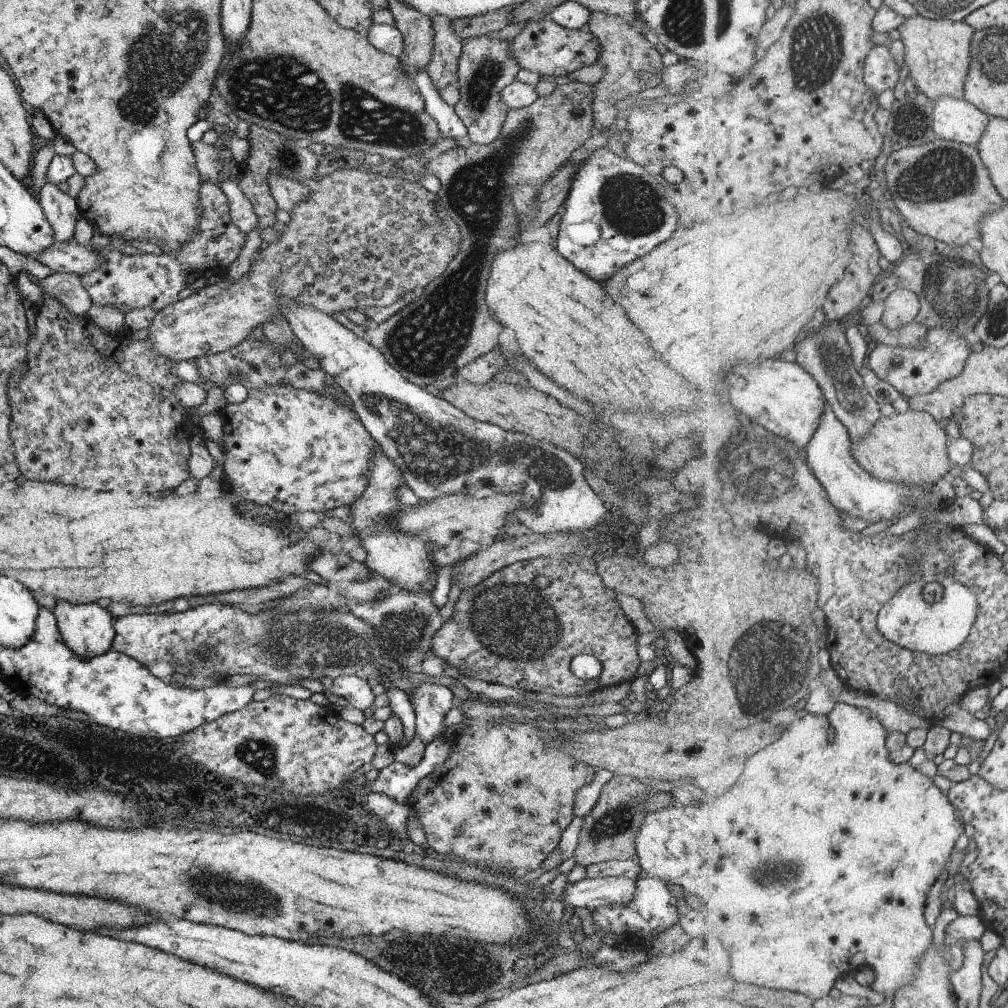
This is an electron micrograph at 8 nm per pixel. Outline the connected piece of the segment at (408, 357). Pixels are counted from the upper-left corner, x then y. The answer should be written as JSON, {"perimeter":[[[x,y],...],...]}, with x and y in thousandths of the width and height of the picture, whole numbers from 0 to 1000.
{"perimeter":[[[574,81],[552,84],[545,95],[534,95],[525,105],[516,108],[504,108],[496,134],[488,142],[478,144],[460,141],[459,144],[430,152],[421,158],[421,168],[438,181],[434,190],[438,204],[443,204],[443,214],[457,228],[455,250],[443,261],[441,270],[422,284],[420,292],[412,300],[404,301],[376,323],[362,327],[364,339],[378,349],[384,361],[410,382],[419,385],[432,376],[446,373],[453,375],[455,365],[494,343],[493,333],[499,327],[499,322],[486,313],[480,295],[485,265],[494,250],[519,242],[524,234],[517,230],[516,212],[508,201],[508,194],[506,195],[508,188],[519,184],[537,185],[577,147],[578,141],[585,135],[585,125],[588,123],[587,88],[587,84]]]}

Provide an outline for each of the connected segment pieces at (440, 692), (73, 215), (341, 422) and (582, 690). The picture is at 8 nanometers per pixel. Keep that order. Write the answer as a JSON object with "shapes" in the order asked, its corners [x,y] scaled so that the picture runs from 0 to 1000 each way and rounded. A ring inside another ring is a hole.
{"shapes":[[[[440,674],[420,677],[405,688],[411,706],[411,725],[417,734],[429,735],[438,732],[438,716],[447,701],[448,687]]],[[[49,180],[40,186],[36,197],[47,220],[52,224],[54,238],[63,240],[72,237],[72,224],[79,215],[76,199]]],[[[263,382],[245,389],[240,399],[223,400],[219,409],[222,484],[241,497],[265,502],[279,512],[290,512],[297,507],[319,509],[347,501],[358,492],[365,479],[371,444],[375,442],[349,405],[289,382]]],[[[564,550],[564,552],[554,554],[530,554],[522,557],[513,557],[497,565],[491,566],[486,569],[482,574],[479,574],[475,579],[468,581],[465,584],[458,585],[449,600],[447,612],[433,625],[427,637],[428,647],[451,661],[454,667],[462,667],[461,671],[471,672],[469,667],[475,673],[484,678],[501,679],[512,683],[519,683],[525,686],[542,687],[549,688],[549,690],[574,690],[582,688],[583,687],[590,686],[596,682],[603,682],[604,680],[611,680],[622,676],[628,676],[632,671],[632,665],[635,661],[635,655],[632,652],[632,639],[631,639],[631,625],[629,621],[622,615],[620,609],[614,601],[611,589],[603,584],[596,578],[596,574],[590,566],[590,558],[586,553],[580,553],[579,550]],[[533,570],[543,571],[545,573],[545,581],[539,583],[530,583],[527,575]],[[572,649],[586,649],[592,654],[596,661],[596,667],[592,672],[583,675],[571,673],[566,666],[564,666],[564,656]]]]}

